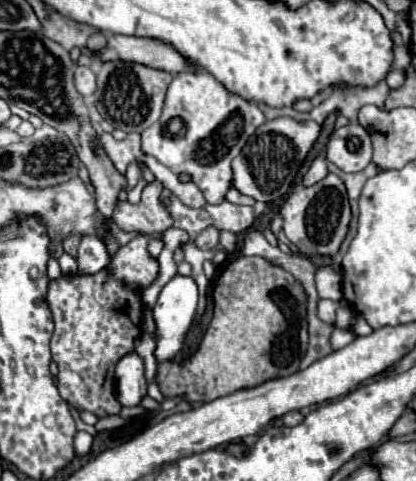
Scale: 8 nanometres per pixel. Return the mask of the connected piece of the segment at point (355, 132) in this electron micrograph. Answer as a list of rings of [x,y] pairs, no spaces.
[[[348,124],[328,140],[326,158],[344,172],[360,172],[372,162],[374,146],[368,132],[360,124]]]

